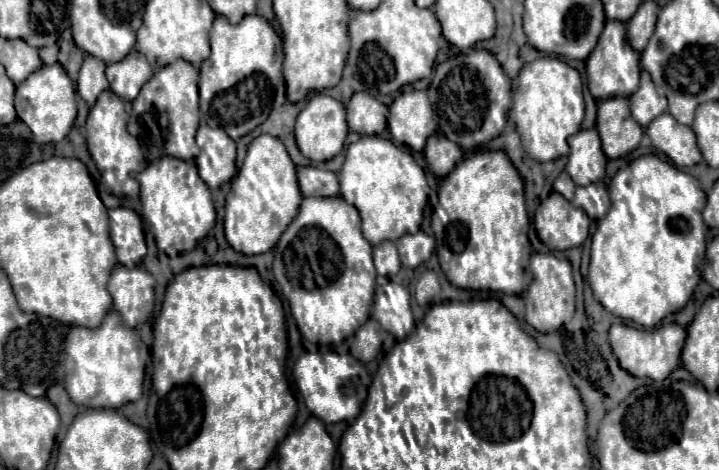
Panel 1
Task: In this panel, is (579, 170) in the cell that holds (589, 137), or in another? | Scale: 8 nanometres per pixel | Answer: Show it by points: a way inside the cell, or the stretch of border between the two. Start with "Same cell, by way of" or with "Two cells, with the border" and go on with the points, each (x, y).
Same cell, by way of (579, 157), (574, 167)

